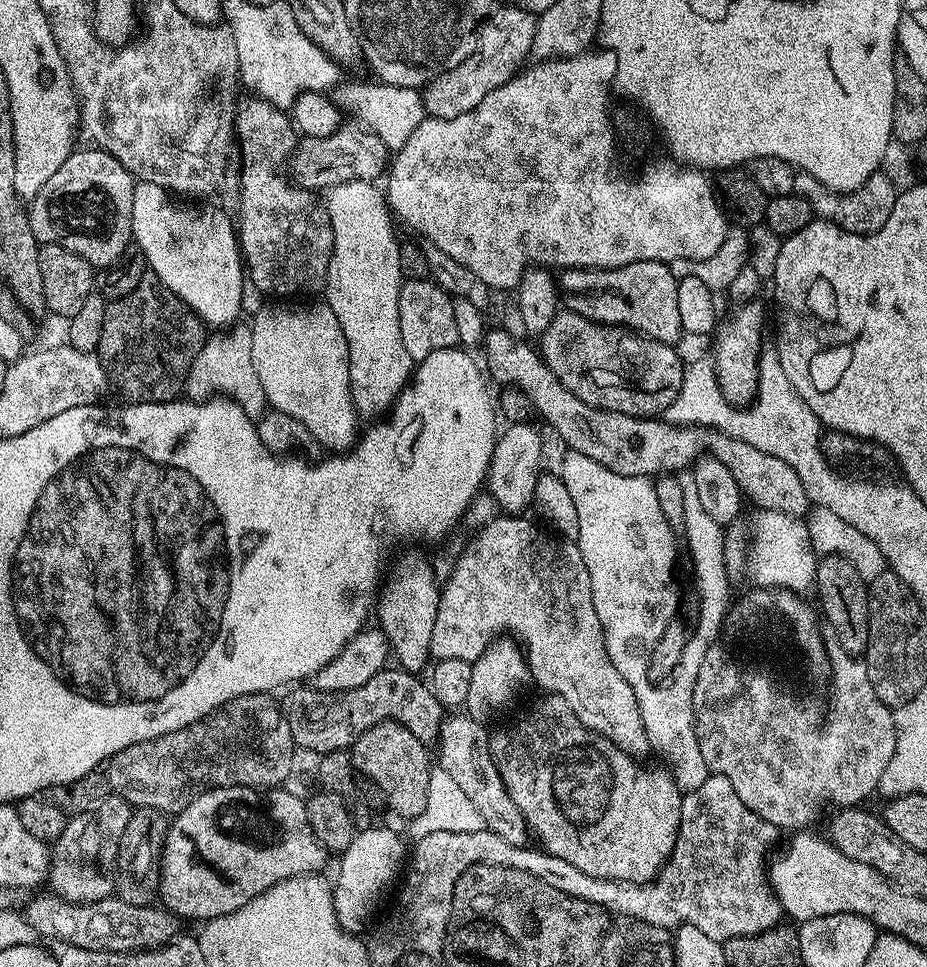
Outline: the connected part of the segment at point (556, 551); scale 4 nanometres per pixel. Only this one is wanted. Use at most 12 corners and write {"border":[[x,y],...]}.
{"border":[[500,514],[443,581],[436,660],[509,628],[531,679],[650,752],[588,571]]}

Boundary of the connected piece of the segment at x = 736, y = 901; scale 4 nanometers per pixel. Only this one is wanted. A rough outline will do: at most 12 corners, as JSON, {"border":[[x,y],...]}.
{"border":[[710,774],[615,911],[721,942],[781,923],[777,828]]}

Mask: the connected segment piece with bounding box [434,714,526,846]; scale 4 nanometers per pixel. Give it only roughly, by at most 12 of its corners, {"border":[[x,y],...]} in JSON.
{"border":[[467,714],[441,723],[439,771],[489,832],[520,846],[526,821],[508,797],[488,732]]}

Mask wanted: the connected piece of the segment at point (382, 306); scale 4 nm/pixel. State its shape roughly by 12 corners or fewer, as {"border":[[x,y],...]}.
{"border":[[334,185],[326,303],[372,422],[414,371],[381,189]]}

